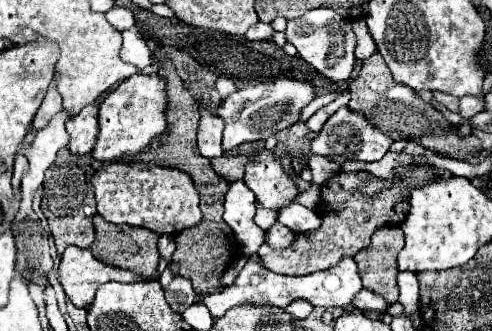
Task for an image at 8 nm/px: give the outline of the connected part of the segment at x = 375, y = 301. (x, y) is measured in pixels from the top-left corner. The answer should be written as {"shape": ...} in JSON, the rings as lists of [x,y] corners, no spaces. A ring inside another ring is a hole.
{"shape":[[[360,290],[356,294],[356,298],[352,300],[352,306],[356,306],[362,312],[370,312],[370,310],[374,310],[374,312],[386,312],[386,308],[390,304],[382,296],[378,296],[378,294],[370,292],[370,290]]]}

